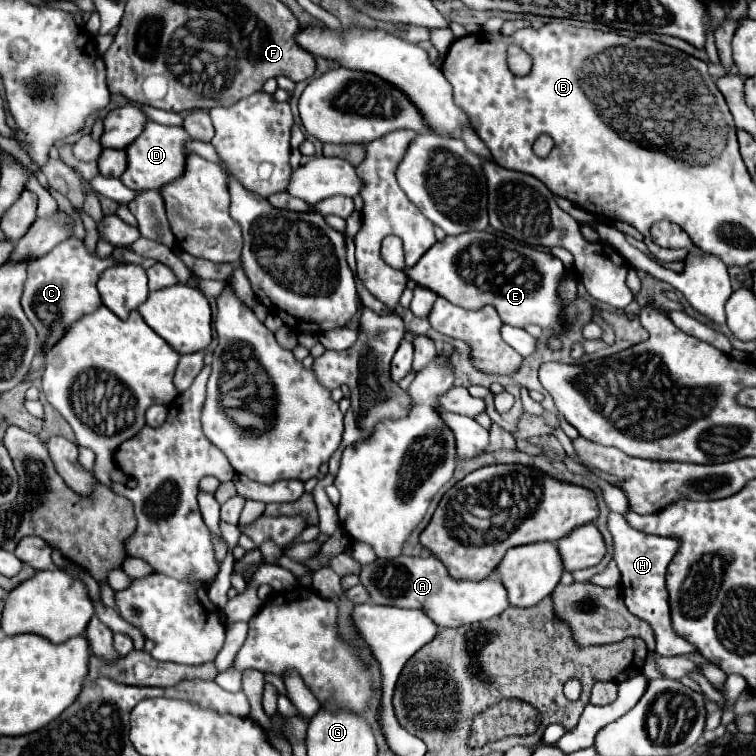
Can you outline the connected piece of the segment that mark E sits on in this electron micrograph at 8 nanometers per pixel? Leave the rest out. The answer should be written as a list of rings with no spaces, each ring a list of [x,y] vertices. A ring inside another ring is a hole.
[[[467,232],[459,236],[445,236],[445,240],[435,242],[413,268],[405,266],[403,244],[395,235],[383,239],[380,253],[385,263],[396,269],[404,269],[407,278],[423,288],[433,290],[437,296],[447,298],[455,306],[461,306],[465,310],[481,310],[483,306],[491,304],[495,306],[495,310],[499,310],[499,316],[505,324],[519,328],[523,328],[525,324],[537,324],[551,330],[561,328],[563,306],[559,304],[557,286],[563,278],[565,268],[563,262],[557,260],[551,252],[541,252],[517,240],[499,238],[489,232]],[[471,242],[479,246],[479,264],[475,260],[475,264],[469,264],[467,272],[461,272],[459,254],[467,250]]]

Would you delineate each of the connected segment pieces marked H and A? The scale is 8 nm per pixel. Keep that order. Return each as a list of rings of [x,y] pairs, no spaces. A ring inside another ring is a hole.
[[[611,512],[609,514],[609,530],[613,534],[615,542],[615,562],[621,570],[621,588],[625,596],[627,608],[651,624],[657,640],[657,650],[661,656],[685,656],[697,652],[691,642],[687,642],[683,636],[679,636],[671,626],[671,610],[669,610],[669,592],[665,586],[665,574],[671,558],[675,556],[679,542],[673,538],[653,536],[639,532],[629,526],[629,522],[621,516]]]
[[[397,556],[391,560],[379,558],[377,562],[363,566],[361,582],[369,590],[375,604],[417,608],[423,610],[437,626],[465,626],[499,616],[509,608],[507,590],[497,578],[485,578],[481,582],[453,580],[437,556]]]

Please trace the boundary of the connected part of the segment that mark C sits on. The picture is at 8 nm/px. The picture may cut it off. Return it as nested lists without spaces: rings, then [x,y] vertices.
[[[75,236],[63,240],[45,256],[29,262],[21,306],[29,322],[35,326],[39,346],[45,352],[51,350],[63,338],[65,330],[73,322],[77,322],[85,314],[95,312],[101,306],[101,298],[95,284],[99,280],[99,274],[115,264],[119,264],[119,260],[115,260],[113,256],[99,258],[95,252],[89,252],[85,244]]]

